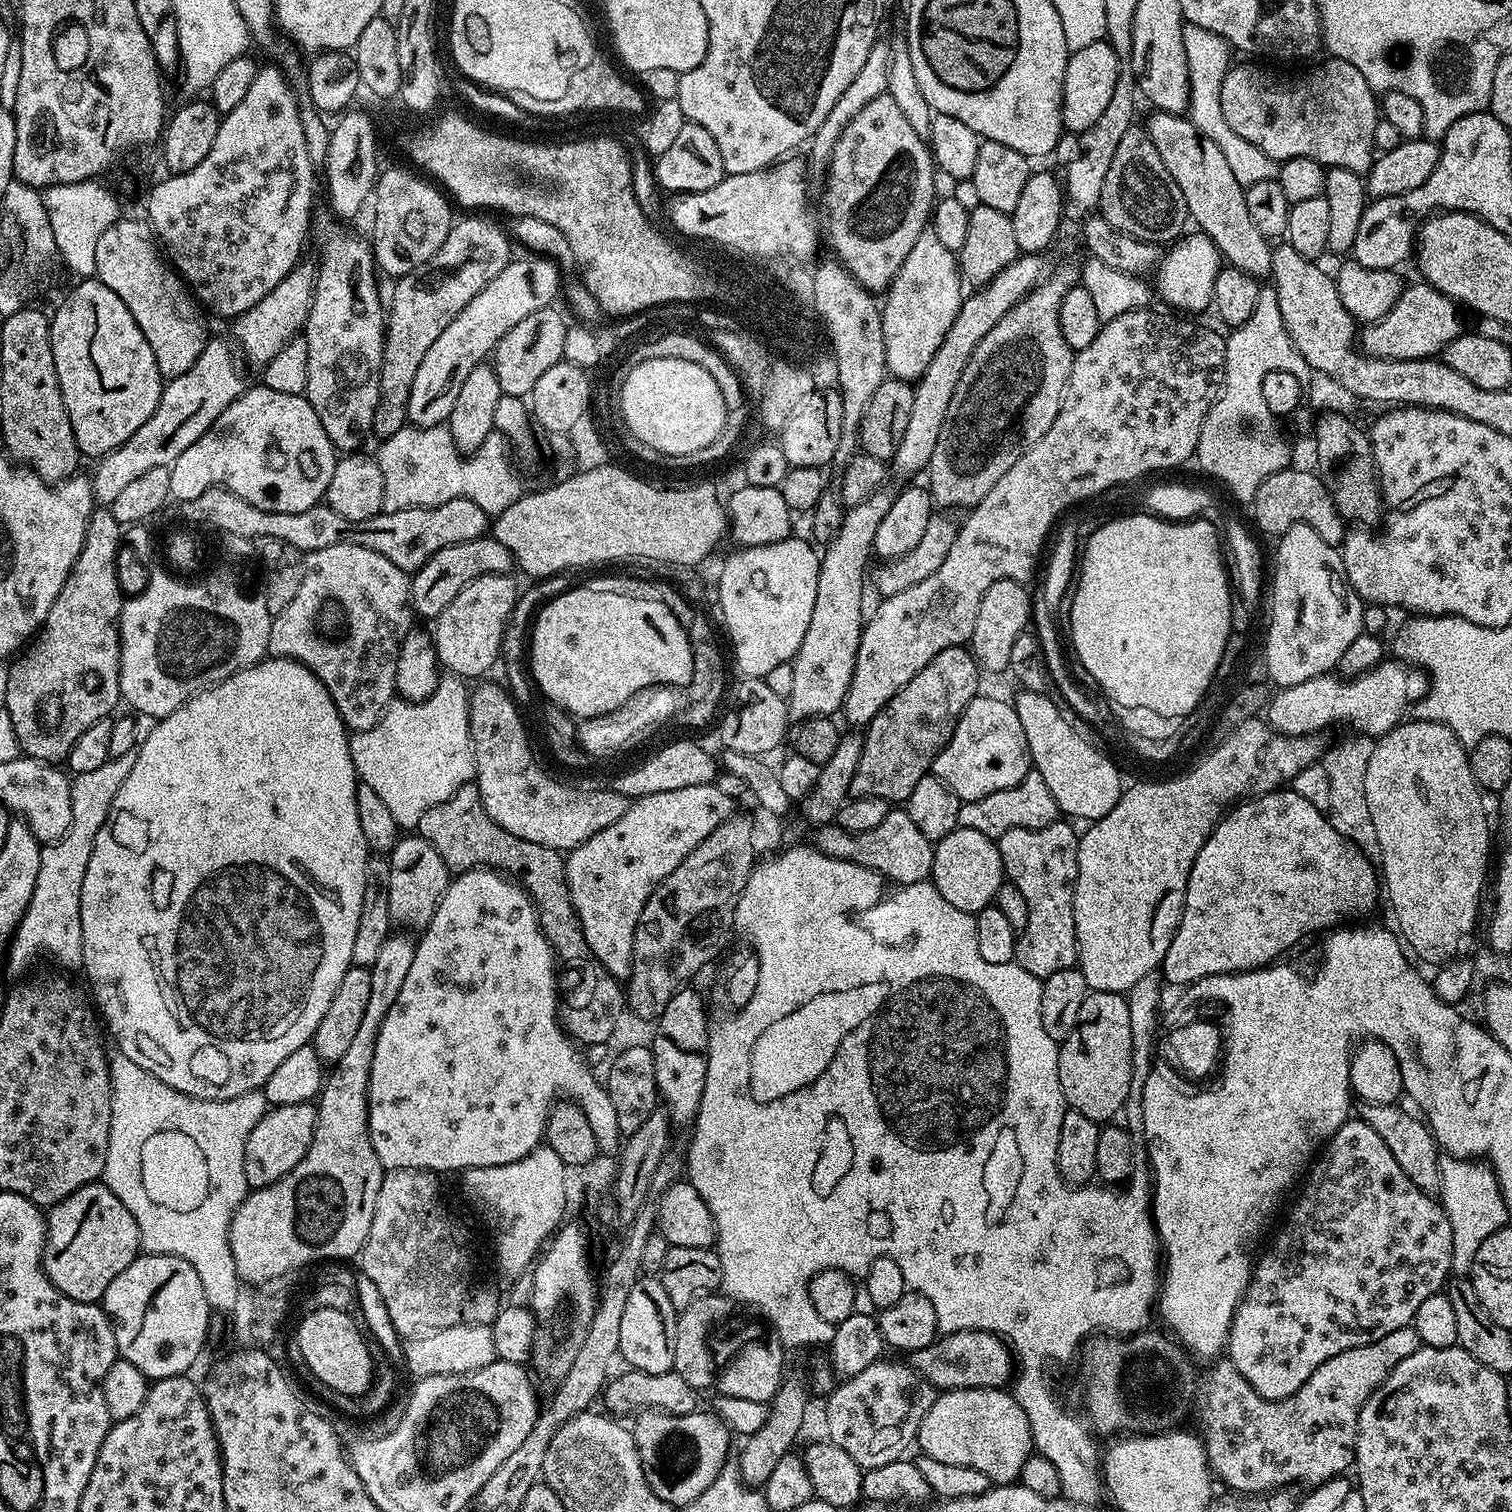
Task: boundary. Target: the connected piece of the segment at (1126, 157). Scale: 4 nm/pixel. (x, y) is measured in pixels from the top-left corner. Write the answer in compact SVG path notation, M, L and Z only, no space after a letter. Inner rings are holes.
M1131 126L1119 139L1118 148L1110 160L1109 168L1106 169L1106 178L1102 182L1098 212L1106 222L1110 222L1112 228L1117 228L1119 232L1125 232L1128 236L1139 240L1146 240L1153 246L1160 246L1163 240L1175 241L1185 231L1184 220L1186 224L1189 219L1186 198L1178 182L1170 174L1170 170L1166 170L1166 162L1162 162L1154 142L1143 127Z

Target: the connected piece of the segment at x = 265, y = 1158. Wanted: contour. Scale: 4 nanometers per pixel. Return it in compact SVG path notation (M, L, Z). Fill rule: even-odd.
M312 1102L294 1106L269 1107L258 1122L258 1126L254 1126L254 1130L246 1138L244 1169L249 1189L255 1190L270 1186L275 1180L281 1180L286 1173L294 1170L298 1162L302 1162L314 1138L317 1119L318 1108Z

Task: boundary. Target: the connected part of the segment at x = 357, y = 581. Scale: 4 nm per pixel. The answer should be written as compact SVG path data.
M353 544L326 546L326 550L314 550L304 556L304 573L302 574L302 582L298 586L298 594L294 594L294 599L290 601L290 606L286 606L286 610L282 610L277 616L272 617L268 651L273 657L289 658L299 661L300 664L305 664L326 686L326 690L336 703L338 714L344 720L345 725L352 732L361 732L377 724L388 705L393 703L396 691L396 660L399 658L399 648L404 635L414 628L412 620L414 621L414 609L412 606L412 581L409 573L394 566L394 562L390 562L390 558L382 558L382 554L378 554L374 550L366 550L366 546L354 546Z

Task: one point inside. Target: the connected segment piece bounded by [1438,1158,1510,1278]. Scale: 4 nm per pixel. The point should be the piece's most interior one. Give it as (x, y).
(1472, 1200)

